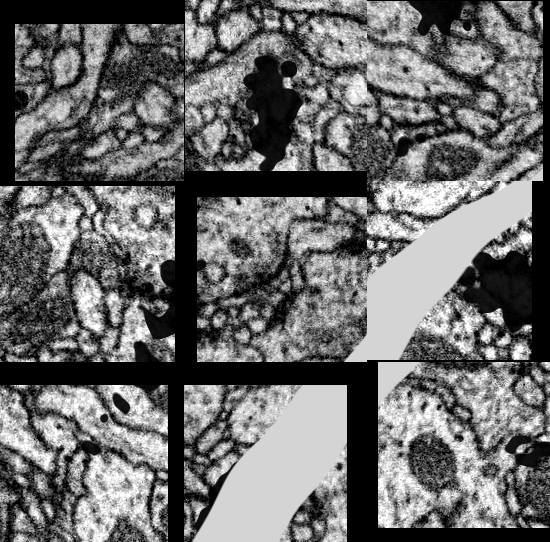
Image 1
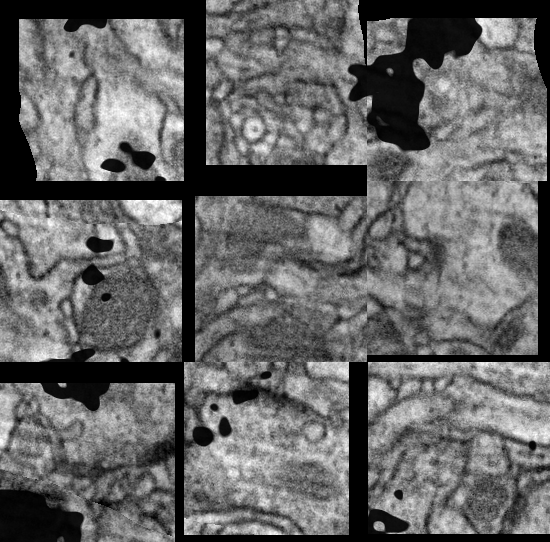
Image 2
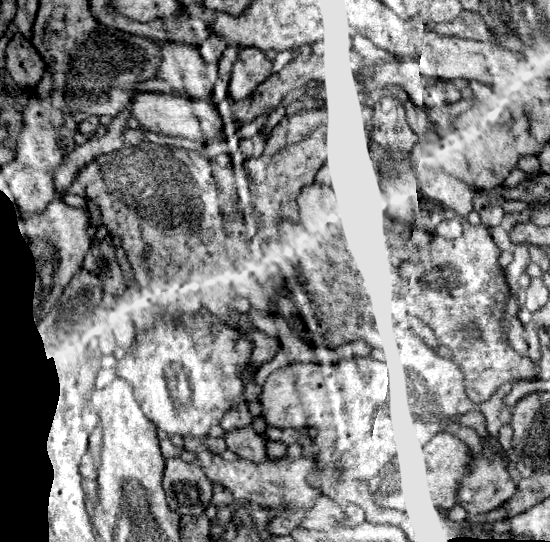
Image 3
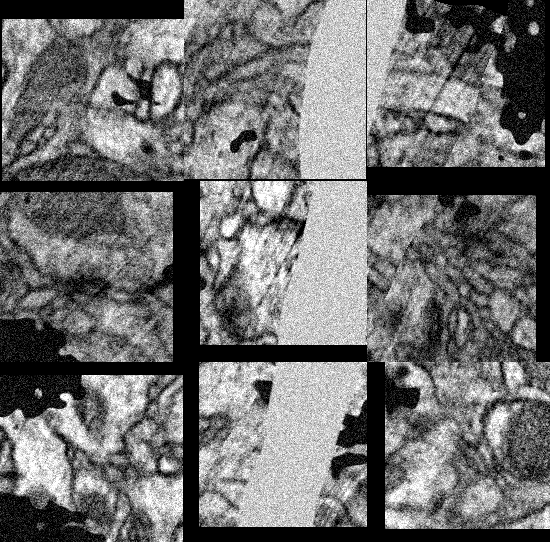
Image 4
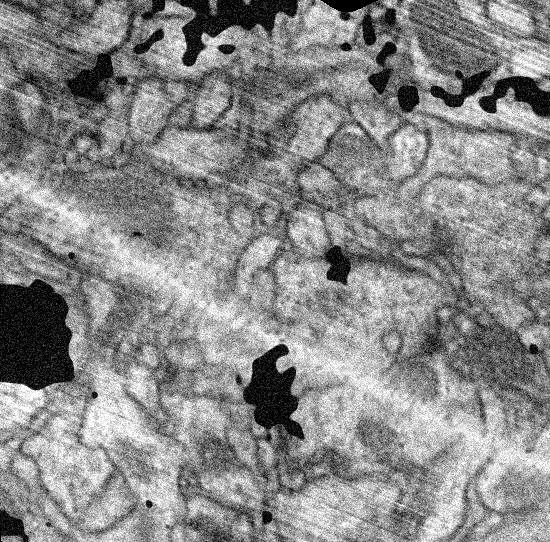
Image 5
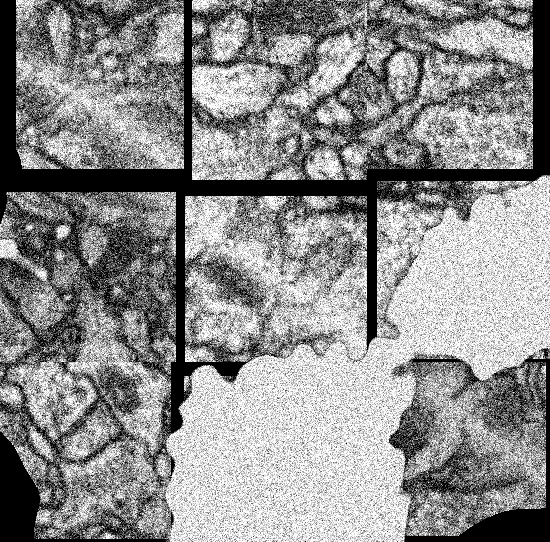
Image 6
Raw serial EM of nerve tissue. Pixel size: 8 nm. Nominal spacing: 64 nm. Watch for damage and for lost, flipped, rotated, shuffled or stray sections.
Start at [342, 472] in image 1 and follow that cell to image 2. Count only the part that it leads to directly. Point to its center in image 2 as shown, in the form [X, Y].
[500, 245]

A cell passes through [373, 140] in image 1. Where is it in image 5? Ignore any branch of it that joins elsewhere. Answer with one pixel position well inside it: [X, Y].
[316, 183]

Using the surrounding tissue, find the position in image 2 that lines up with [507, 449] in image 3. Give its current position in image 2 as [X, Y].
[67, 325]

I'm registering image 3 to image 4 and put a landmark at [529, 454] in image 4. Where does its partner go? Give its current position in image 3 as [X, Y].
[545, 444]

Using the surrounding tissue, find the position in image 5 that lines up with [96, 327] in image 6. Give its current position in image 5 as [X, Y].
[105, 385]

